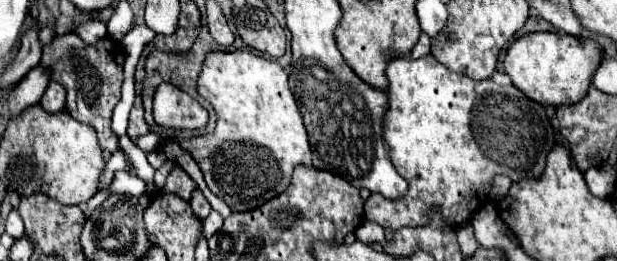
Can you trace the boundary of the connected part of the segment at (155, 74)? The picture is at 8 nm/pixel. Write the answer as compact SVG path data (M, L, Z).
M207 28L201 30L199 38L195 40L195 44L191 46L191 50L187 50L185 54L173 54L173 52L163 52L163 50L151 50L147 60L145 60L145 80L143 80L143 92L141 92L141 98L143 98L143 106L145 106L145 118L151 120L151 100L153 100L153 94L155 94L155 88L161 84L161 82L171 82L175 86L179 86L181 90L185 90L191 98L197 100L199 92L197 92L197 78L199 78L199 72L201 72L201 66L203 66L203 60L209 52L215 52L215 50L221 50L221 46L209 36Z

